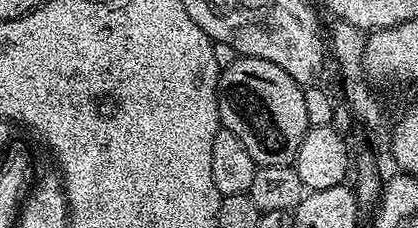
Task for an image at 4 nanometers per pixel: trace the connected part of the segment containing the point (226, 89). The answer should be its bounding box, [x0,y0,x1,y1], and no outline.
[218,56,308,166]

